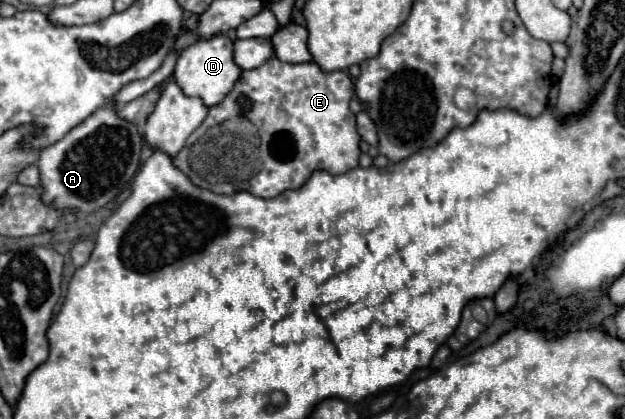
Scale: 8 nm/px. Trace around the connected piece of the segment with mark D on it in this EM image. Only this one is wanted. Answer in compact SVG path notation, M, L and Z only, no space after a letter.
M214 35L210 39L198 39L194 45L186 47L180 53L180 59L174 69L174 81L186 95L202 97L202 101L212 107L228 95L240 73L242 69L234 63L234 41L226 35Z

